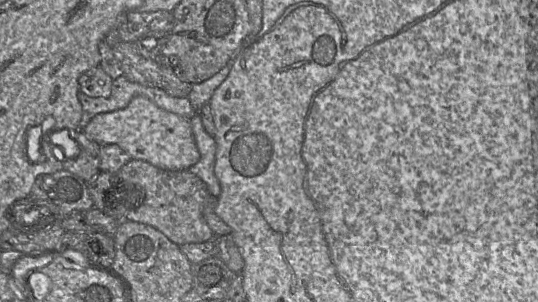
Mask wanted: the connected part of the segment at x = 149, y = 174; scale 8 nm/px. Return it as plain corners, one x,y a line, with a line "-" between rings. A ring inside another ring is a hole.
131,159
120,169
118,177
124,184
124,186
118,185
118,189
125,190
128,193
129,201
140,202
139,199
135,200
134,188
142,191
141,206
138,206
137,209
130,209
125,215
125,220
150,225
178,246
212,241
215,237
204,219
204,208
213,196
210,194
206,183
189,170
162,170
146,161

